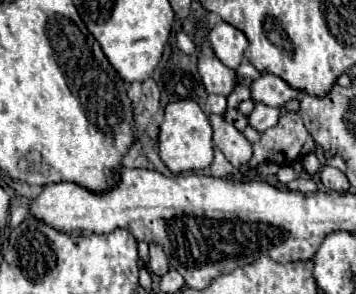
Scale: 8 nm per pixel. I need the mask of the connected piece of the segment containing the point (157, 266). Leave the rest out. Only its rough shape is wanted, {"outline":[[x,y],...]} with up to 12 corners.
{"outline":[[157,244],[149,246],[149,270],[163,276],[169,270],[165,252]]}

